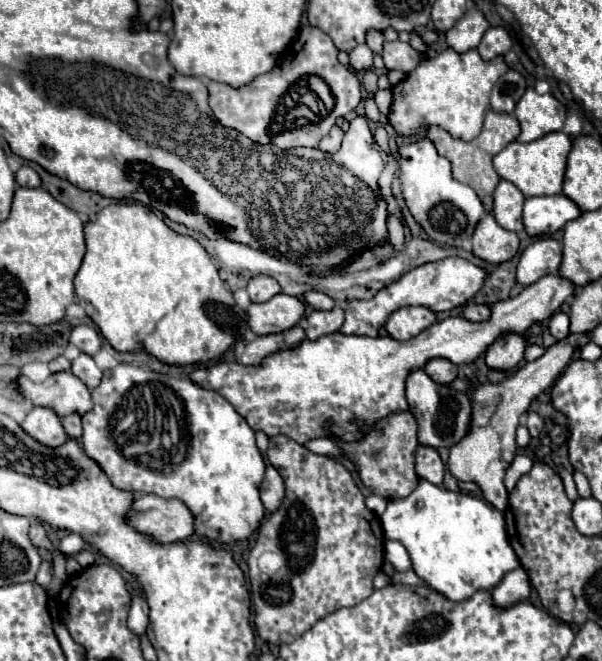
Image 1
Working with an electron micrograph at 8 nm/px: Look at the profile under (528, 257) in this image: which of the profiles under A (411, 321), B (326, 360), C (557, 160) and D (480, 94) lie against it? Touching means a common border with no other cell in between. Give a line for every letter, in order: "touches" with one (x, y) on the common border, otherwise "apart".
A: apart
B: touches (540, 278)
C: apart
D: apart

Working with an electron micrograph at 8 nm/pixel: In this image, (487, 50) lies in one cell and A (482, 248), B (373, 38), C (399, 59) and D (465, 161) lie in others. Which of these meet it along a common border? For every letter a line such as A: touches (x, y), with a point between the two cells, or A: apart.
A: apart
B: apart
C: apart
D: apart

